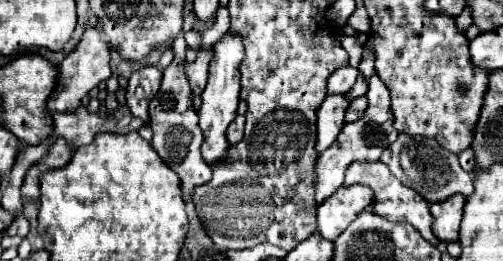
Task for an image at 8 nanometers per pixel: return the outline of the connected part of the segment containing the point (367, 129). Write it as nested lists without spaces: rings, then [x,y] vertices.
[[[377,74],[371,76],[369,82],[369,92],[367,92],[367,100],[369,106],[363,114],[361,120],[355,120],[351,124],[345,124],[337,142],[333,146],[329,146],[323,154],[319,154],[317,162],[315,162],[315,176],[317,176],[317,184],[315,184],[315,206],[319,206],[325,198],[329,198],[337,188],[341,188],[343,184],[343,172],[345,168],[357,160],[379,160],[381,152],[393,144],[397,140],[397,130],[393,128],[391,122],[391,108],[389,108],[389,90],[387,86],[383,86],[383,82],[379,82]]]

